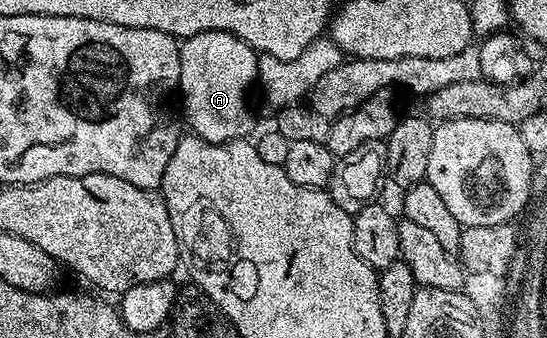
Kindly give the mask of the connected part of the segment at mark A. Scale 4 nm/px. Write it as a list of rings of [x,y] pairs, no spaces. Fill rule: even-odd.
[[[224,30],[197,32],[197,36],[182,39],[179,47],[181,56],[181,76],[179,77],[178,97],[181,99],[181,114],[192,126],[194,137],[207,142],[234,142],[248,137],[255,126],[255,118],[247,111],[247,89],[256,81],[259,73],[259,54],[237,36]]]

